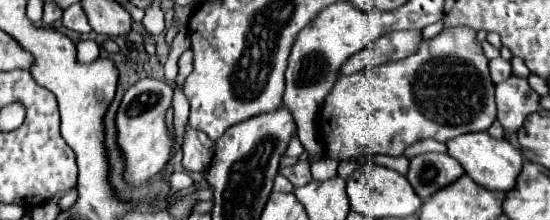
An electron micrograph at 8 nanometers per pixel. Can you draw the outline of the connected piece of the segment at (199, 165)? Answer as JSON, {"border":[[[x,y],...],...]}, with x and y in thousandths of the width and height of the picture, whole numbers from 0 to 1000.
{"border":[[[342,577],[331,686],[335,686],[335,723],[331,723],[335,768],[345,786],[371,795],[389,714],[389,641],[378,632],[378,614],[371,614],[364,595],[349,595]]]}

